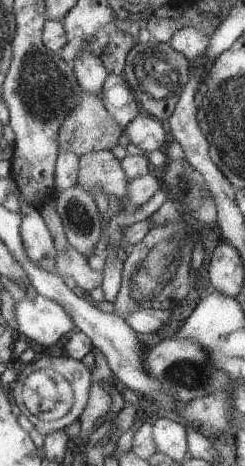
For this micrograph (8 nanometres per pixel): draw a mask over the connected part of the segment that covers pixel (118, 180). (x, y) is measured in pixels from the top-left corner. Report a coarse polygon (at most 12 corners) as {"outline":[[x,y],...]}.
{"outline":[[111,150],[79,158],[77,184],[124,205],[130,179]]}

